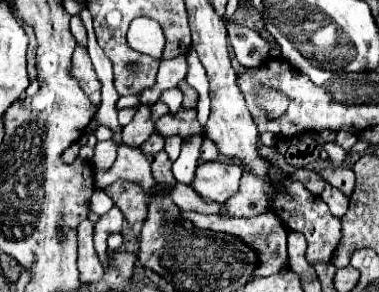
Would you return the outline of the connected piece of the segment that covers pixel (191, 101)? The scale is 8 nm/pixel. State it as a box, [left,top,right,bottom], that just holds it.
[178,81,198,109]

